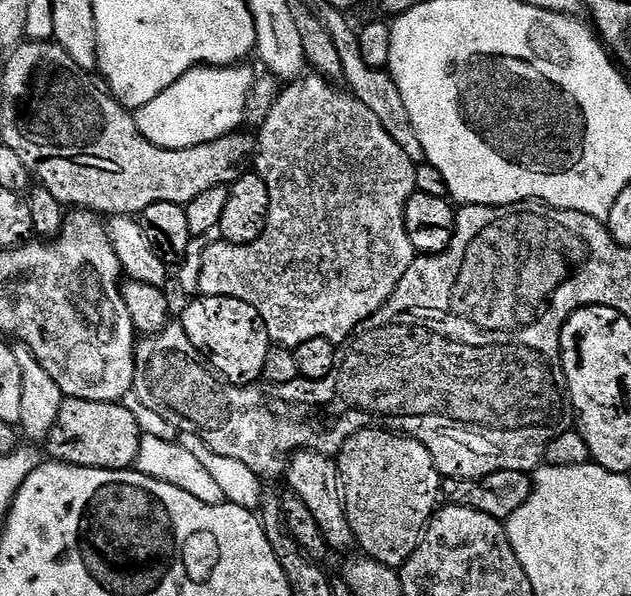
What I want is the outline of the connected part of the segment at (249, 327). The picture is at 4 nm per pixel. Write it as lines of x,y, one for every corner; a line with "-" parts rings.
199,295
191,299
182,312
180,323
184,334
196,346
207,364
230,386
257,384
262,380
264,358
268,358
272,341
264,326
264,318
256,306
240,302
240,298

